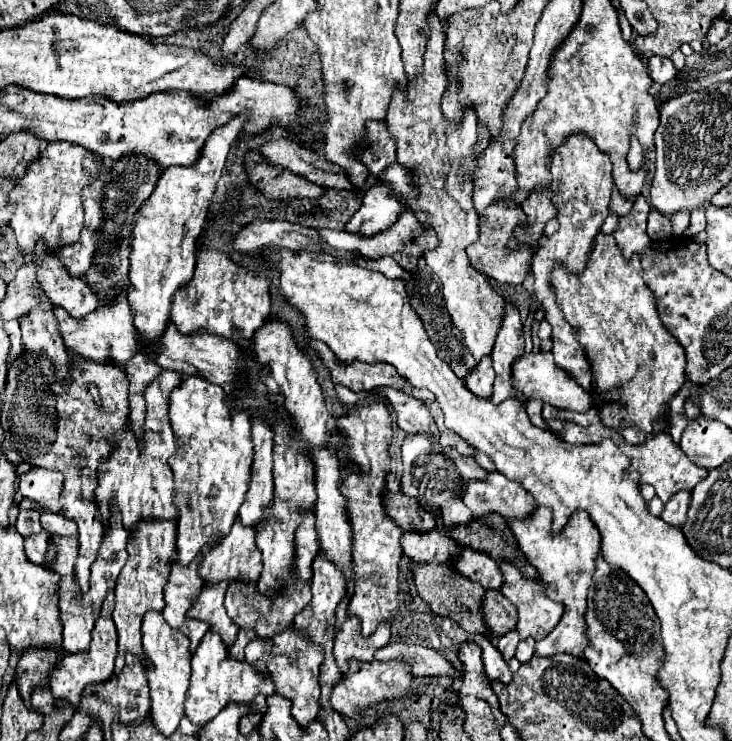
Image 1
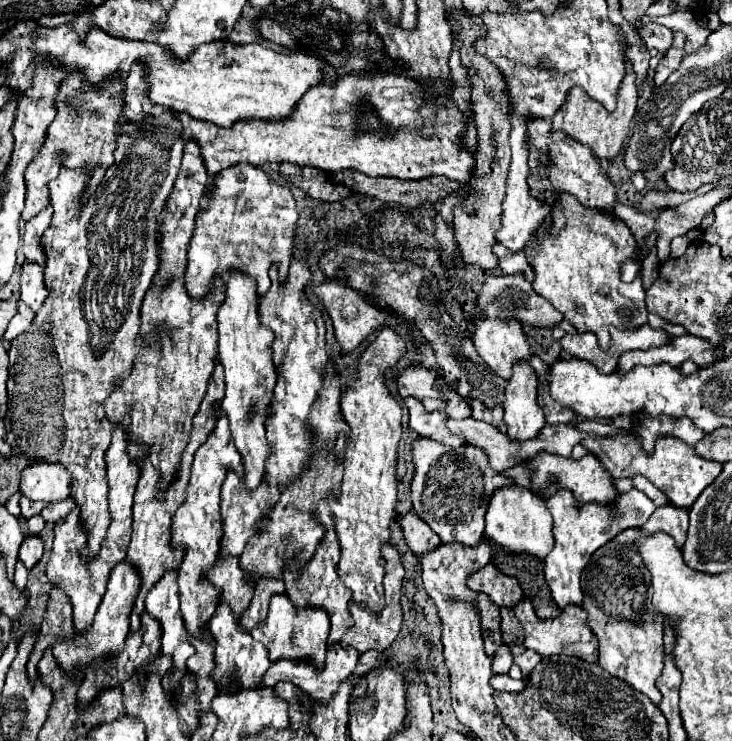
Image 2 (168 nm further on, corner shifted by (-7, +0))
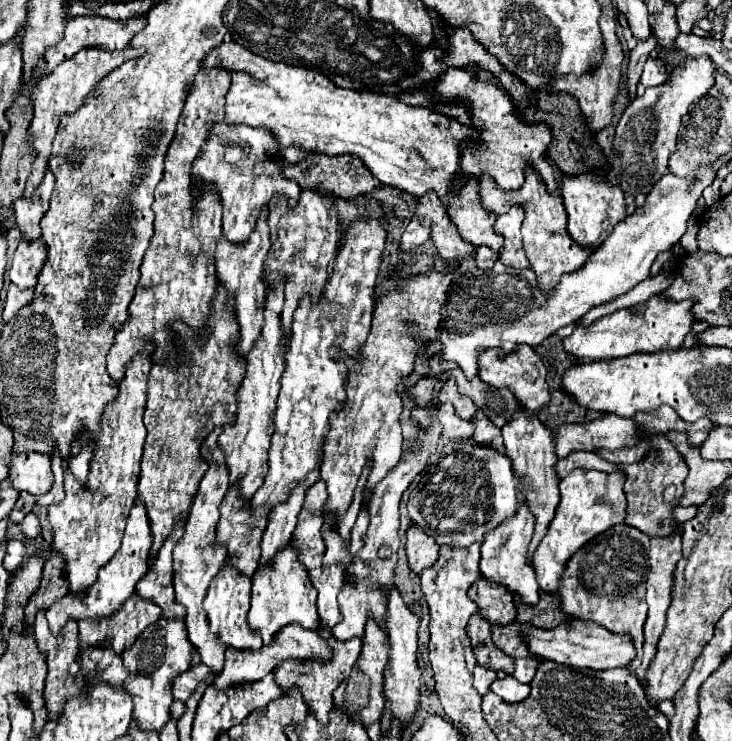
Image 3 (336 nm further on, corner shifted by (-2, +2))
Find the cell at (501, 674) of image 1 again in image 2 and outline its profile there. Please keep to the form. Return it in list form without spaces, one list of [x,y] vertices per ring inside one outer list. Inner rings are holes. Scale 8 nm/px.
[[[503,674],[503,676],[491,676],[491,686],[497,692],[523,692],[525,684],[527,684],[525,680],[513,680],[507,674]]]

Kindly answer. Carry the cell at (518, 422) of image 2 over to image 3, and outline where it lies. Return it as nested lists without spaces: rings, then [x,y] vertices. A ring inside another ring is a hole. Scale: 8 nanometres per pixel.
[[[522,408],[512,416],[510,422],[506,422],[506,426],[502,428],[502,438],[506,446],[506,456],[512,460],[512,468],[520,478],[522,496],[526,498],[526,502],[530,502],[530,510],[534,510],[534,516],[536,516],[536,532],[530,542],[530,558],[532,558],[558,506],[558,476],[554,472],[556,454],[554,454],[552,432],[536,416],[526,414],[526,410]]]

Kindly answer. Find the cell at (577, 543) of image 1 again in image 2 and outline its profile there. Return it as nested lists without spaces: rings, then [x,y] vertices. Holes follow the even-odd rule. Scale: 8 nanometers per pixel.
[[[563,488],[563,492],[557,492],[547,500],[547,508],[553,516],[553,538],[555,546],[551,554],[545,560],[545,580],[549,584],[551,596],[557,606],[567,606],[567,604],[581,604],[583,592],[581,592],[581,572],[585,564],[589,562],[591,554],[607,544],[615,534],[619,534],[625,528],[635,528],[643,526],[649,516],[655,512],[655,504],[637,488],[631,488],[629,492],[621,492],[619,500],[615,504],[605,506],[605,504],[579,504],[573,498],[571,490]]]

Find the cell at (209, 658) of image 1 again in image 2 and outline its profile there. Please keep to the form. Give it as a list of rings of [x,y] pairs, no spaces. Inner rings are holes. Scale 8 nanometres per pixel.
[[[217,604],[217,610],[209,622],[209,632],[215,638],[215,672],[213,680],[223,688],[229,682],[237,682],[239,688],[251,690],[257,688],[261,682],[261,676],[271,666],[271,660],[267,656],[267,648],[251,638],[249,632],[241,628],[241,624],[235,620],[231,608],[227,604]]]

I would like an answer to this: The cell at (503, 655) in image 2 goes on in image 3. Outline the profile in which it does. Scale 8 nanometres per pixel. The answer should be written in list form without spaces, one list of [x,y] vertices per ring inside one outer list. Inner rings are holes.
[[[476,666],[476,670],[474,670],[474,686],[480,690],[480,694],[486,694],[494,680],[496,680],[496,672],[492,668]]]

